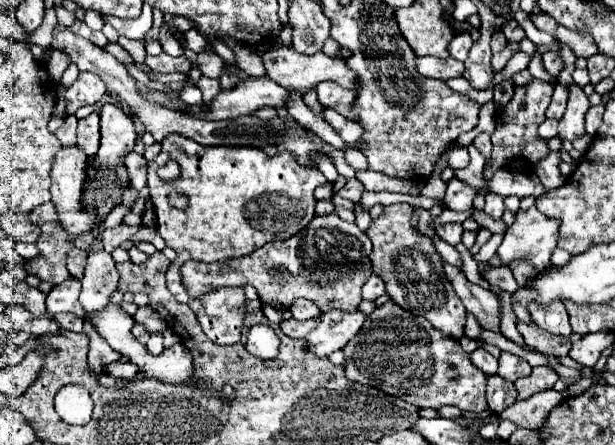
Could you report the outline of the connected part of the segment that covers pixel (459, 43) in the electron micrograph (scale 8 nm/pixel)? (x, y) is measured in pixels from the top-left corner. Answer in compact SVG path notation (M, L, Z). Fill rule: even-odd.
M462 32L462 34L458 34L458 36L452 38L452 42L448 44L448 52L450 52L452 58L464 62L464 60L468 58L470 46L472 46L472 38L470 38L470 34L468 34L468 32Z

